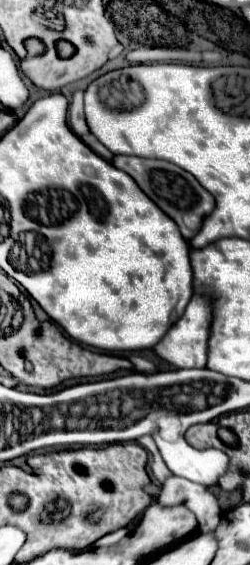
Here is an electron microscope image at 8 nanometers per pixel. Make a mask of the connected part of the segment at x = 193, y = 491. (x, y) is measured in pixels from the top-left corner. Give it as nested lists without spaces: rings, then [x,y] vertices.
[[[170,475],[162,485],[158,503],[168,507],[180,505],[180,503],[188,505],[188,509],[192,509],[192,513],[198,519],[200,531],[212,531],[220,521],[220,507],[216,497],[210,491],[206,491],[206,487],[192,483],[184,477]]]

